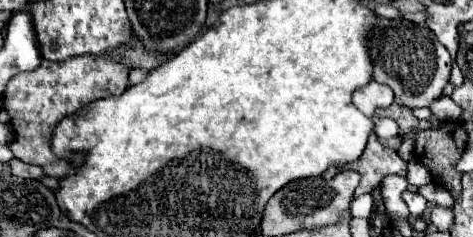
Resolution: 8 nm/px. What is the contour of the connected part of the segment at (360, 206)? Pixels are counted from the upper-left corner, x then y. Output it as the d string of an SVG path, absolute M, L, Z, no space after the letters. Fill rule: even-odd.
M368 193L368 195L354 197L350 213L352 213L352 217L368 217L372 213L372 195Z

